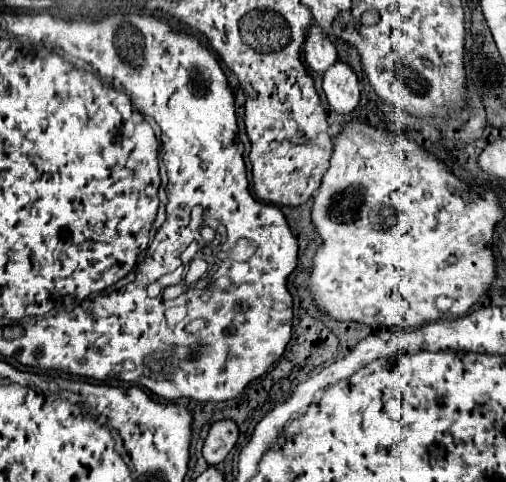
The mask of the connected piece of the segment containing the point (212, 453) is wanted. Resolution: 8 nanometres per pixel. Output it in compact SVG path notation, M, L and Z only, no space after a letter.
M220 420L210 426L210 432L202 446L202 456L210 466L220 464L238 440L238 426L232 420Z

